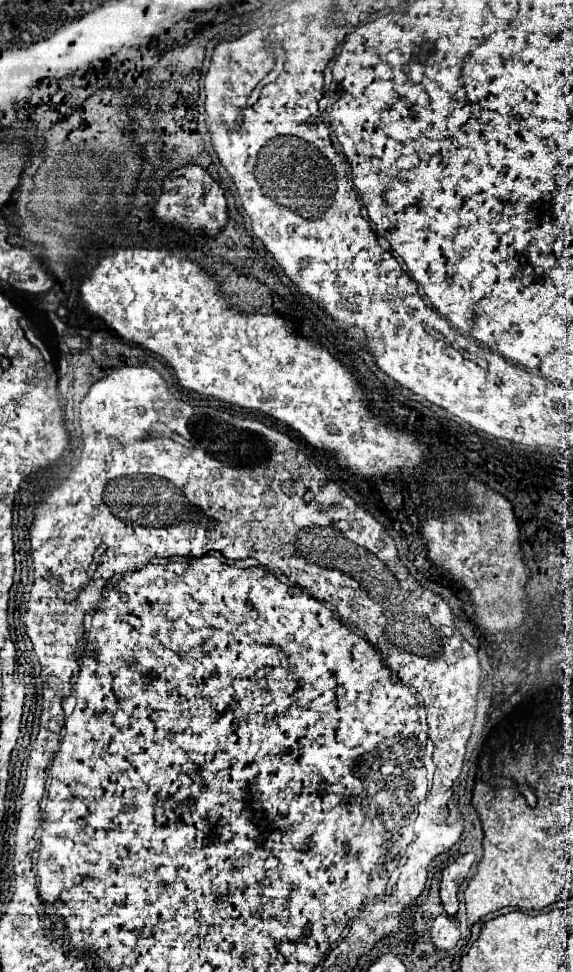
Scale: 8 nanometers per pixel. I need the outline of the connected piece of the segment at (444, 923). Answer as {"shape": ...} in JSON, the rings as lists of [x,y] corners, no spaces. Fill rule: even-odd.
{"shape":[[[447,914],[437,916],[437,948],[449,950],[455,946],[457,940],[459,940],[457,924]]]}

